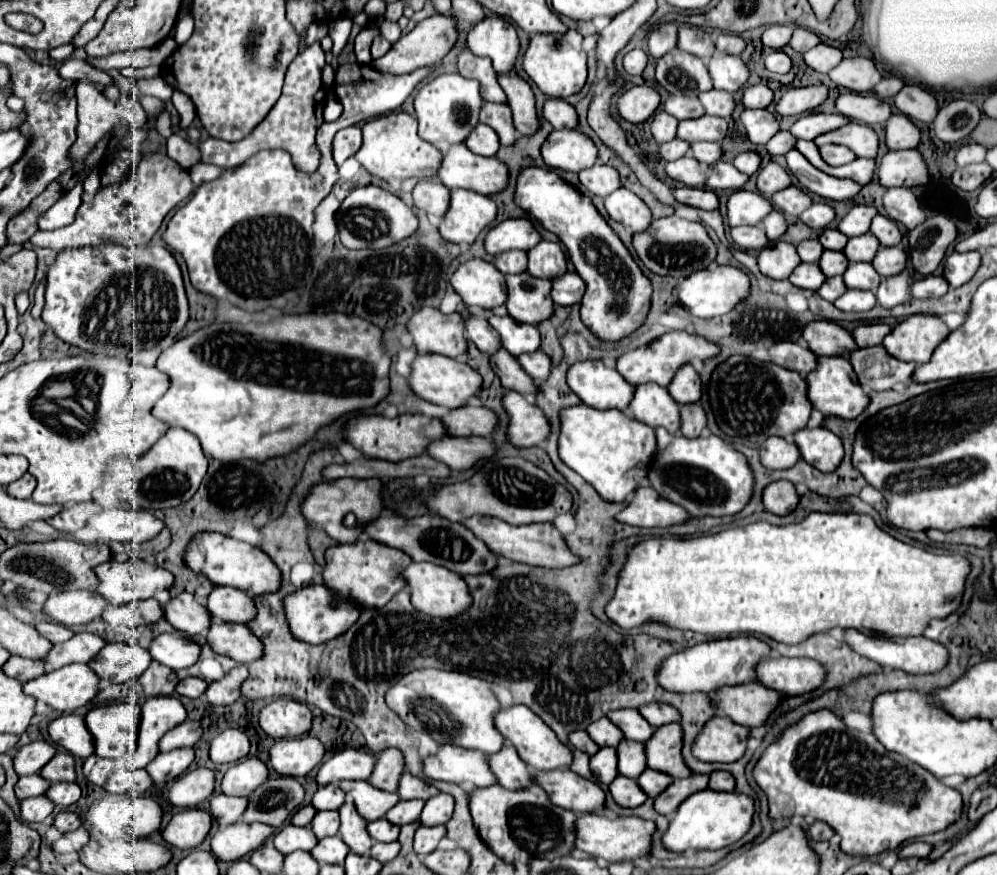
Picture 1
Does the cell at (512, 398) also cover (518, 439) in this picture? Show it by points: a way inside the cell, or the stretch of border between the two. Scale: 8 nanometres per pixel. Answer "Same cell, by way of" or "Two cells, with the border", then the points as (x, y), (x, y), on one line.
Same cell, by way of (519, 419)

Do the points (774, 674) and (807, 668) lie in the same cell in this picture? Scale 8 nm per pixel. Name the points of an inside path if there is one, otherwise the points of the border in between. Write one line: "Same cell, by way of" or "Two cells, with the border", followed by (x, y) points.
Same cell, by way of (775, 671)

